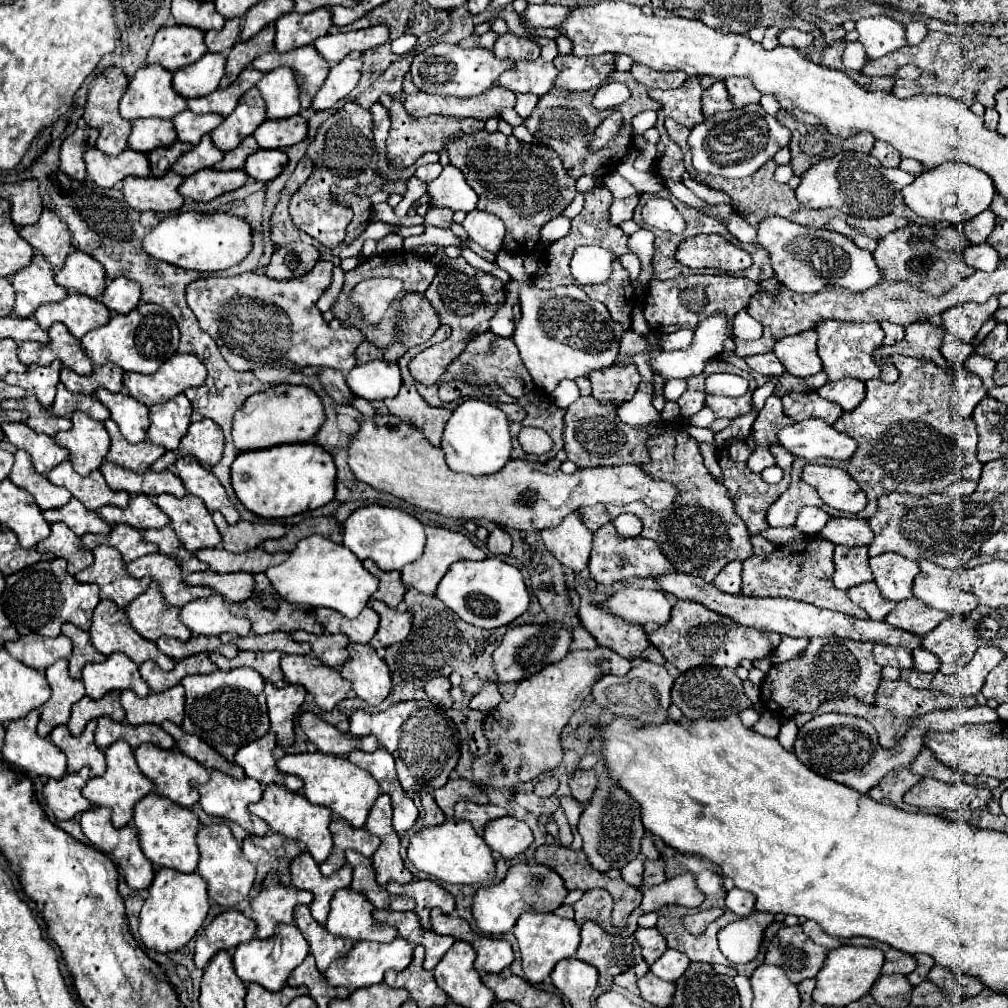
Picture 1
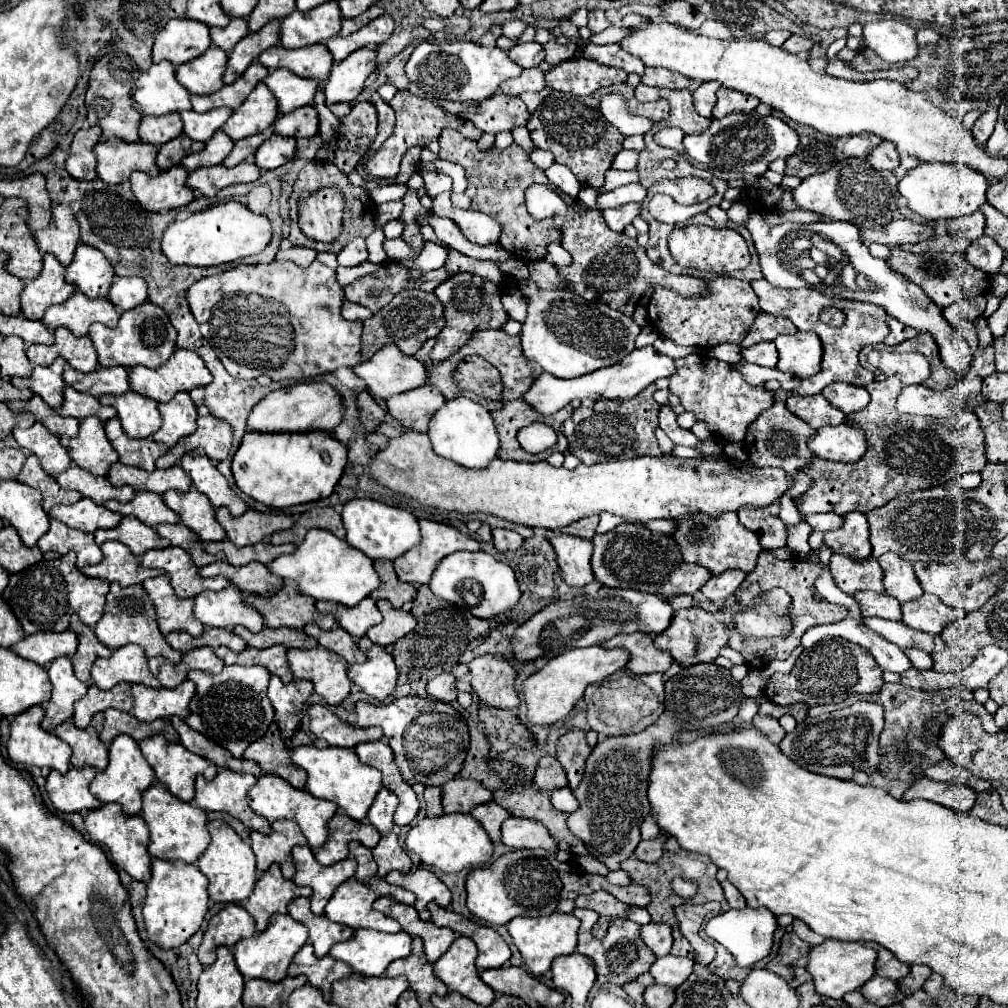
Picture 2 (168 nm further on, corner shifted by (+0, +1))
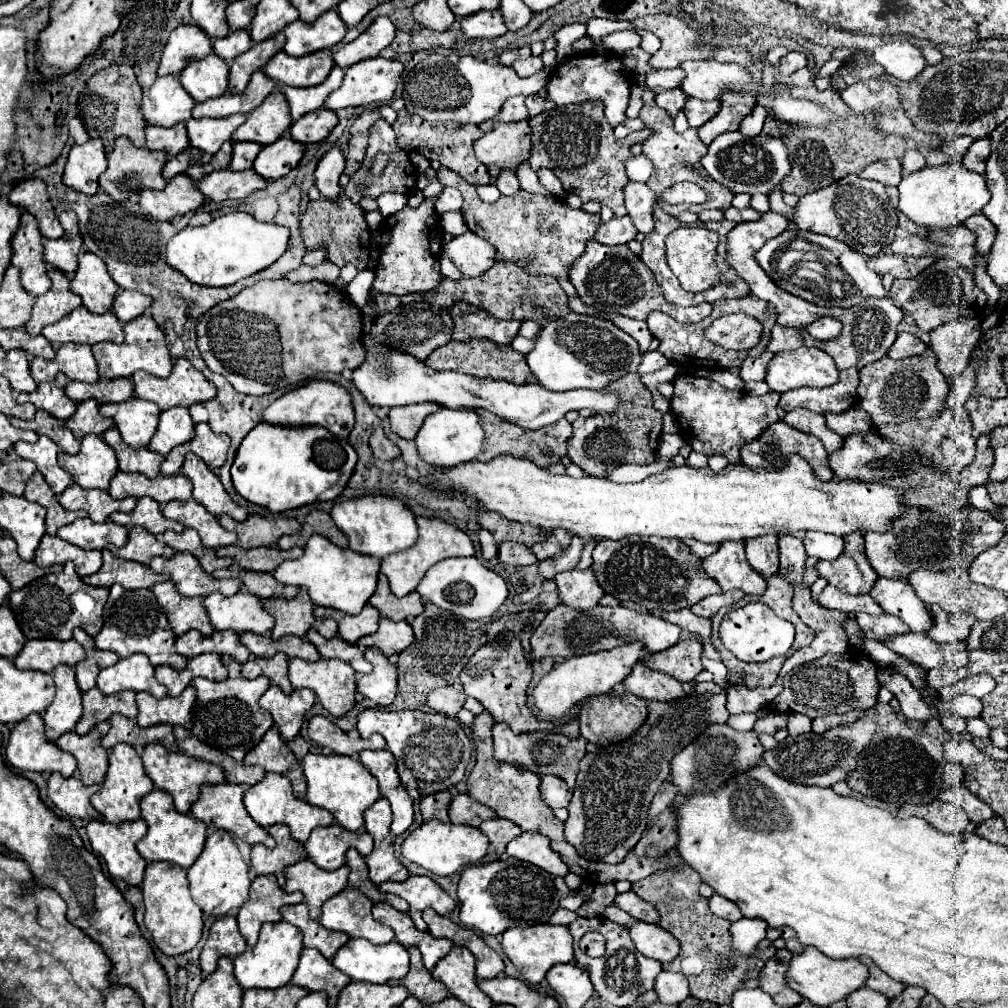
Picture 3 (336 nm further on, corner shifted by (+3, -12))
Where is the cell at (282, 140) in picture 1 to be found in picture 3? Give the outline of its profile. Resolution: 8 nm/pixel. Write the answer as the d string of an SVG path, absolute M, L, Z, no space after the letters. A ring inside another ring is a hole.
M319 108L293 122L293 126L289 128L289 136L301 144L321 142L329 136L329 132L337 126L337 122L339 118L335 112L329 112L327 108Z

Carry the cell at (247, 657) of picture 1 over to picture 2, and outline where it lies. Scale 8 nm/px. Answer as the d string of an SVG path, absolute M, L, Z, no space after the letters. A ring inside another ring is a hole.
M272 645L268 649L254 649L246 647L240 653L230 651L228 647L218 647L216 655L224 661L224 665L260 665L270 671L270 675L278 675L284 683L292 681L292 673L286 661L286 647L284 645Z

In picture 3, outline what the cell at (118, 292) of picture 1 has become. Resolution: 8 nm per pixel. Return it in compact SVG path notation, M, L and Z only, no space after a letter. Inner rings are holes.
M121 290L113 302L113 312L115 316L125 324L141 314L151 306L151 298L141 294L139 290Z

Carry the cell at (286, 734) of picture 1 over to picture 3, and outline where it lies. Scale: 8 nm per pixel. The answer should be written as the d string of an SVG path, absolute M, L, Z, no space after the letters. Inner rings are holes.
M271 686L263 694L259 704L267 712L271 712L271 716L273 716L273 720L281 732L281 738L293 740L301 730L305 714L315 704L315 692L309 688L301 688L301 690L293 690L287 696L281 692L281 688Z

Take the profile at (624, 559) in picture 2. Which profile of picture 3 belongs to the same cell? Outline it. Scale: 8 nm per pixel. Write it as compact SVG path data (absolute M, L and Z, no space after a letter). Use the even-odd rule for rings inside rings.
M629 536L623 540L599 540L593 550L593 572L597 576L599 586L613 594L615 598L623 602L635 602L641 604L641 608L649 612L671 612L681 610L697 604L709 594L721 594L721 586L701 568L699 556L691 554L691 550L681 540L667 540L667 538L641 538L641 536Z

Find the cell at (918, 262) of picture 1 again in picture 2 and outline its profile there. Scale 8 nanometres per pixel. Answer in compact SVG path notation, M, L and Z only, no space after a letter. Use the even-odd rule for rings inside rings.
M892 247L890 257L888 257L888 265L896 273L900 273L900 275L908 277L910 281L914 281L916 285L920 285L924 289L924 293L942 309L950 307L952 303L956 303L964 297L974 297L974 295L986 293L986 289L990 285L990 277L984 271L972 267L962 253L940 251L940 253L914 255L914 253L908 253L900 247Z

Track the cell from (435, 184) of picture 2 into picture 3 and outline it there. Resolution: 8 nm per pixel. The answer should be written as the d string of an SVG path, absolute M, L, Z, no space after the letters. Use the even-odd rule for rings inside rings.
M443 188L443 192L439 194L437 198L437 204L435 204L435 210L439 214L445 214L445 212L459 212L461 210L461 192L457 188Z

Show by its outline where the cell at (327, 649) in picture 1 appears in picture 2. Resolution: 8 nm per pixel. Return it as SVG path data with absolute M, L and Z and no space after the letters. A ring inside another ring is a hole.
M310 623L310 625L304 627L304 633L308 637L314 637L320 647L324 647L328 651L334 651L336 655L344 657L350 665L364 661L364 653L360 655L354 637L350 637L342 627L334 627L330 631L322 631L318 625Z

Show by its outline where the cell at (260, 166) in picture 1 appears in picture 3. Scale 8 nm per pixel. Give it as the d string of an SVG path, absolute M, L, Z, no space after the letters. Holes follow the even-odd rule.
M281 136L277 142L265 146L255 158L255 172L265 180L277 180L289 174L303 158L305 146L297 144L289 136Z

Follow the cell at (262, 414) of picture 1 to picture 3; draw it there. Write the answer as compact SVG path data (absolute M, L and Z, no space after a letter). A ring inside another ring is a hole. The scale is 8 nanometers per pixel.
M311 380L305 386L299 386L281 398L277 398L263 414L263 422L281 424L281 426L323 426L335 436L347 438L355 424L355 412L349 392L329 380Z

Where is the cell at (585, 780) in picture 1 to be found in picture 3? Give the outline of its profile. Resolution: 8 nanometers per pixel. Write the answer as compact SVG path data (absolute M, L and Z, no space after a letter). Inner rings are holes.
M500 723L493 728L493 742L495 742L495 758L501 762L525 766L531 772L537 772L541 776L545 774L555 774L567 782L567 786L573 790L575 788L575 778L579 772L579 760L585 756L585 738L577 740L567 740L561 734L545 734L545 732L535 732L535 734L513 734L509 726Z

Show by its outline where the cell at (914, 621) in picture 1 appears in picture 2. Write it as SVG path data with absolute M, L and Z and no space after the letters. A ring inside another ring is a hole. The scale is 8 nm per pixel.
M924 593L920 599L902 603L902 621L918 631L940 633L946 623L964 617L966 611L946 607L936 595Z

